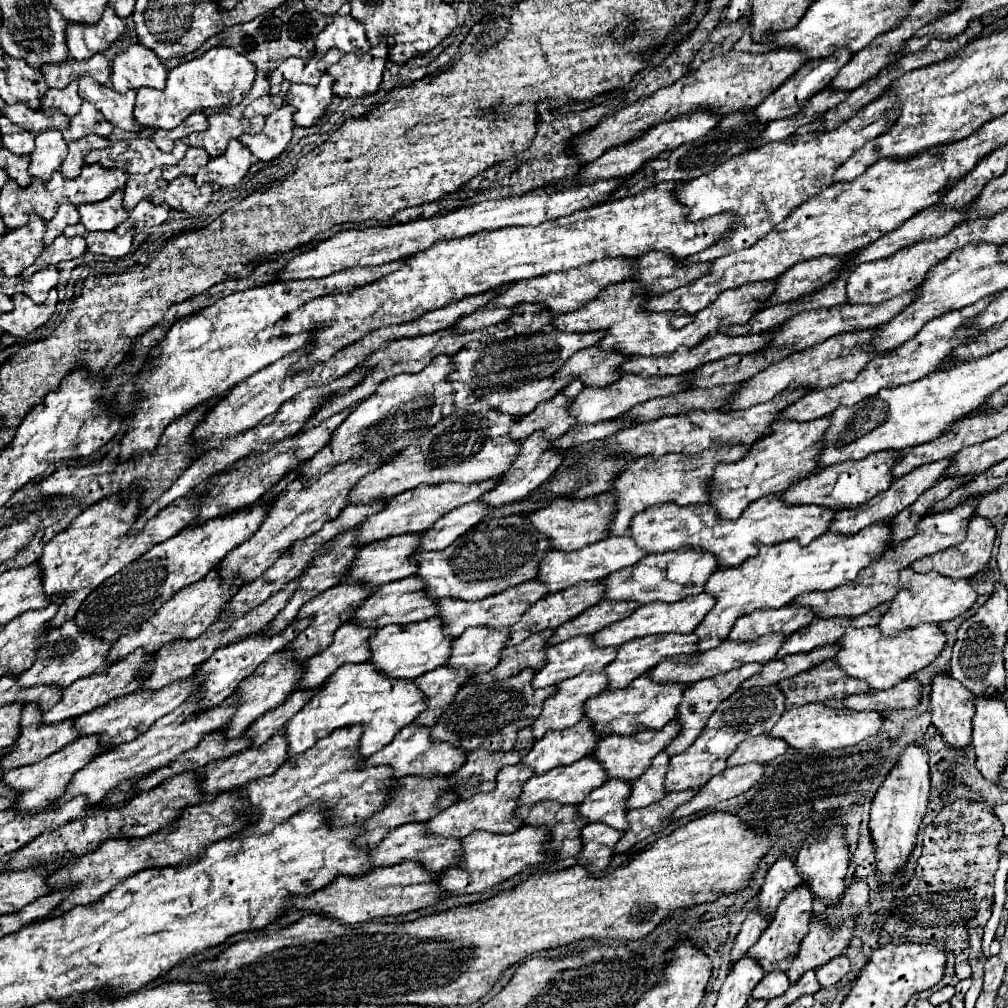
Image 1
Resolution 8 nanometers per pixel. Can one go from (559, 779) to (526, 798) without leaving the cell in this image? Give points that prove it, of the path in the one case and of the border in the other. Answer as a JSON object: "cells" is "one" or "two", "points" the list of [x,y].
{"cells":"one","points":[[552,784]]}

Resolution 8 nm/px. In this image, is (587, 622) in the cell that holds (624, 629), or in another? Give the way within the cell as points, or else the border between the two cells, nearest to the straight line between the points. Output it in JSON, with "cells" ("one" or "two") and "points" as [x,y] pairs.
{"cells":"two","points":[[592,635],[600,632],[603,628],[610,627],[611,624],[617,623],[619,620],[624,620],[640,605]]}

